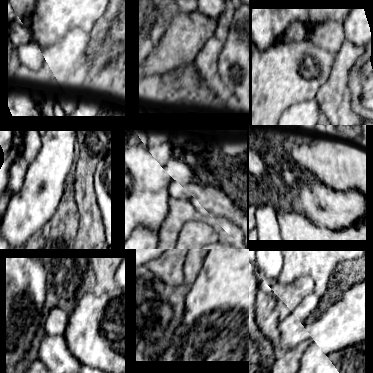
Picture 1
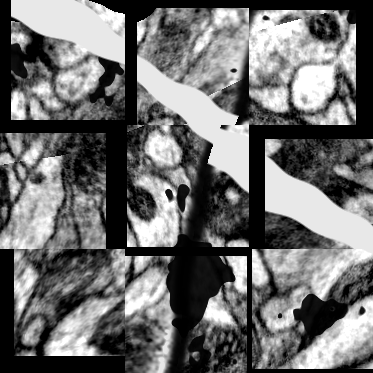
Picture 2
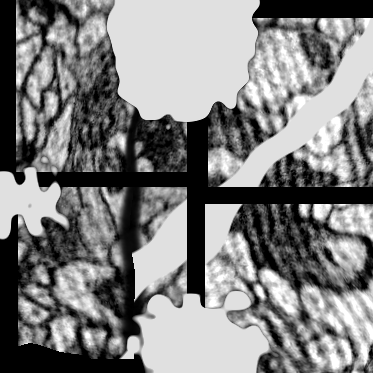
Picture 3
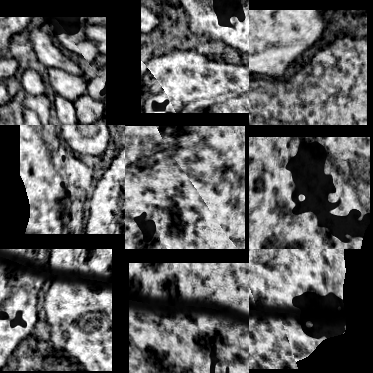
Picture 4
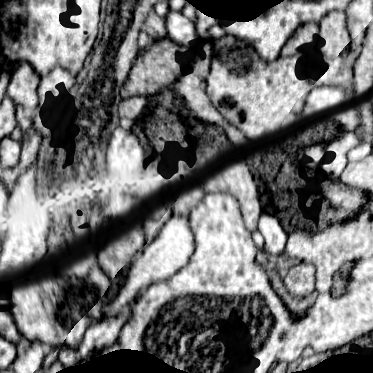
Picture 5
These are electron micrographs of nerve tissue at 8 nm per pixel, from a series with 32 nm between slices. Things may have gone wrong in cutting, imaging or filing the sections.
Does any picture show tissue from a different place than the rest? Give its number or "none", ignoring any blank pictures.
4

